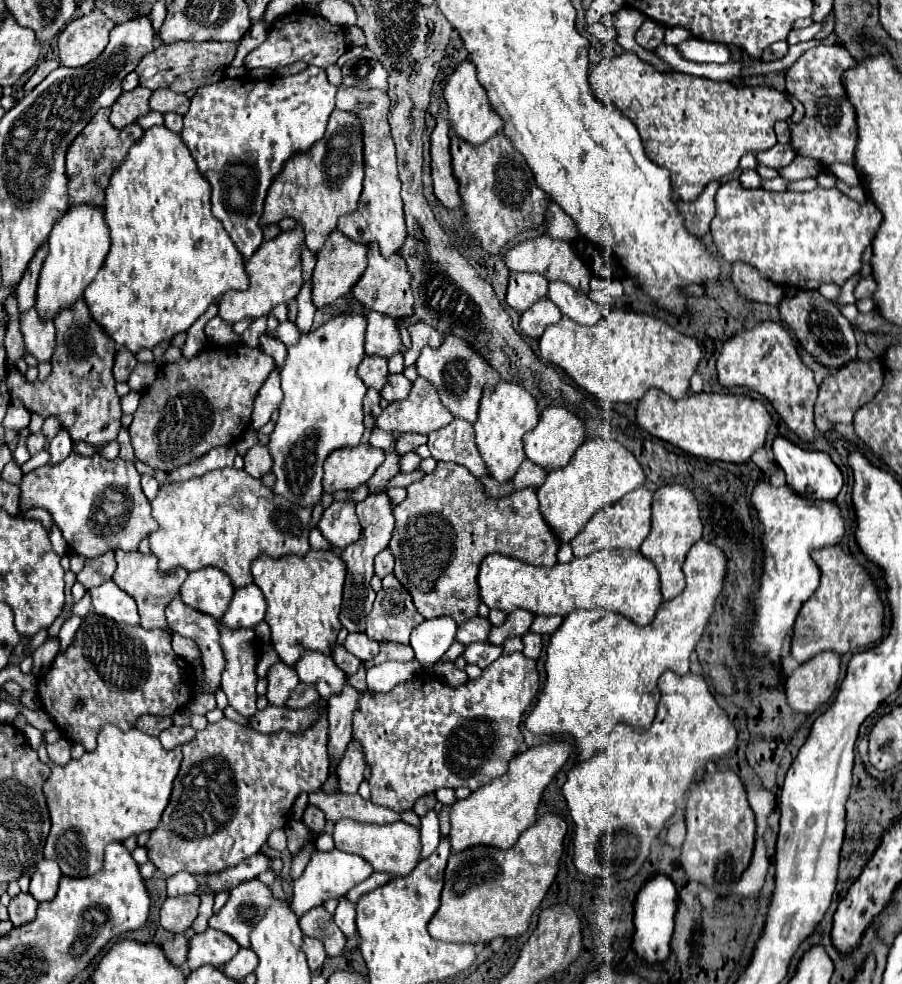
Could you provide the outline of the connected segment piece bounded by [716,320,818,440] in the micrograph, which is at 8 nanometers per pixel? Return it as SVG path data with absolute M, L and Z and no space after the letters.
M764 320L754 328L742 328L730 336L718 356L716 370L722 386L748 386L750 390L764 394L782 420L786 420L802 440L812 440L816 436L814 402L818 386L812 370L802 362L800 344L796 344L792 330L784 322Z

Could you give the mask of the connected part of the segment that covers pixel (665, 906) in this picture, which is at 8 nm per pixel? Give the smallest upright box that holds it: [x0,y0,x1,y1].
[632,874,678,964]

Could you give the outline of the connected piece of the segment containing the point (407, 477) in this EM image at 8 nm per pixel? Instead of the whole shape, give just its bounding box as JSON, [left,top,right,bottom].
[386,470,424,490]

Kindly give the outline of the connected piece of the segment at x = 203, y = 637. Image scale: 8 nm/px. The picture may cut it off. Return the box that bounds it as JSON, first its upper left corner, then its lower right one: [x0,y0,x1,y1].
[166,594,224,692]

